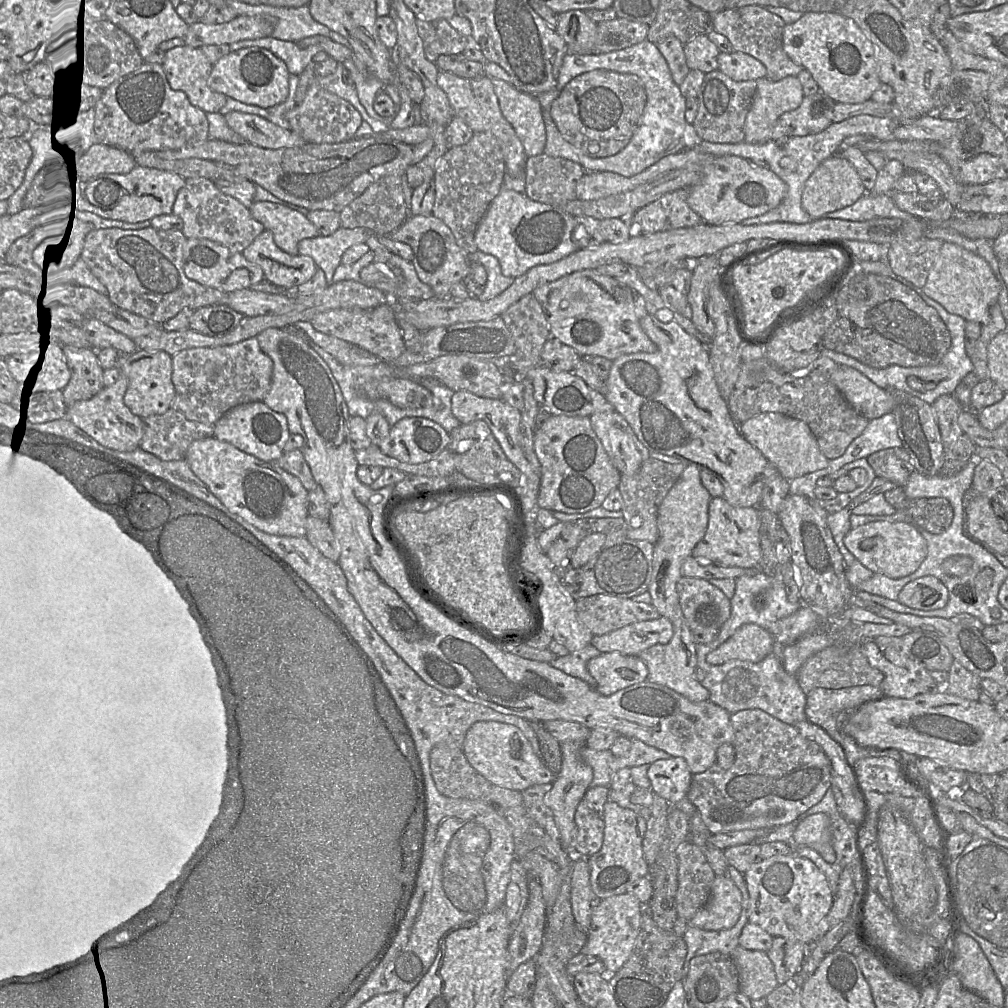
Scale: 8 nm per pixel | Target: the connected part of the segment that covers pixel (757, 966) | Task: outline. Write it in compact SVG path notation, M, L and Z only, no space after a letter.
M737 946L730 954L739 974L739 991L751 1000L766 998L779 984L767 953Z

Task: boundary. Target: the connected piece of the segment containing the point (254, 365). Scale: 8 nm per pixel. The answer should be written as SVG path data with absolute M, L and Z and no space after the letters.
M256 337L227 346L182 350L172 356L172 362L175 398L171 408L196 422L215 424L225 413L241 404L263 401L271 386L273 361L262 351Z

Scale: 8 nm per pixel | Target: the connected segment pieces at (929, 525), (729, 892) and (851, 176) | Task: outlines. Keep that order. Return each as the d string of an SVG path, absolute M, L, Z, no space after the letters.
M896 486L883 493L895 512L907 512L912 523L919 530L932 534L944 532L952 522L953 510L950 502L943 497L910 499L904 487Z
M716 876L711 896L707 904L688 921L707 931L719 931L732 928L741 914L741 892L727 876Z
M834 155L824 160L805 182L802 207L813 220L820 219L827 213L854 204L864 194L866 188L854 166L844 157Z

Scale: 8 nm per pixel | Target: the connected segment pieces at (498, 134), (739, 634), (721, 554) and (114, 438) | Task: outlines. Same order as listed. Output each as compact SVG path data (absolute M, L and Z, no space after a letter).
M439 71L437 84L449 99L453 117L464 120L473 133L490 132L498 140L505 162L505 173L511 177L525 177L528 156L525 154L523 145L515 130L500 110L491 78L468 79L450 72Z
M744 624L717 649L706 656L710 665L721 665L730 660L758 663L773 653L774 639L756 624Z
M712 497L705 536L693 549L692 556L699 561L724 567L757 567L761 559L759 512L760 506L734 507L724 497Z
M121 373L112 386L105 387L89 400L77 401L70 405L65 418L105 447L125 452L137 449L144 434L144 422L141 417L133 414L124 402L128 386L129 379Z

